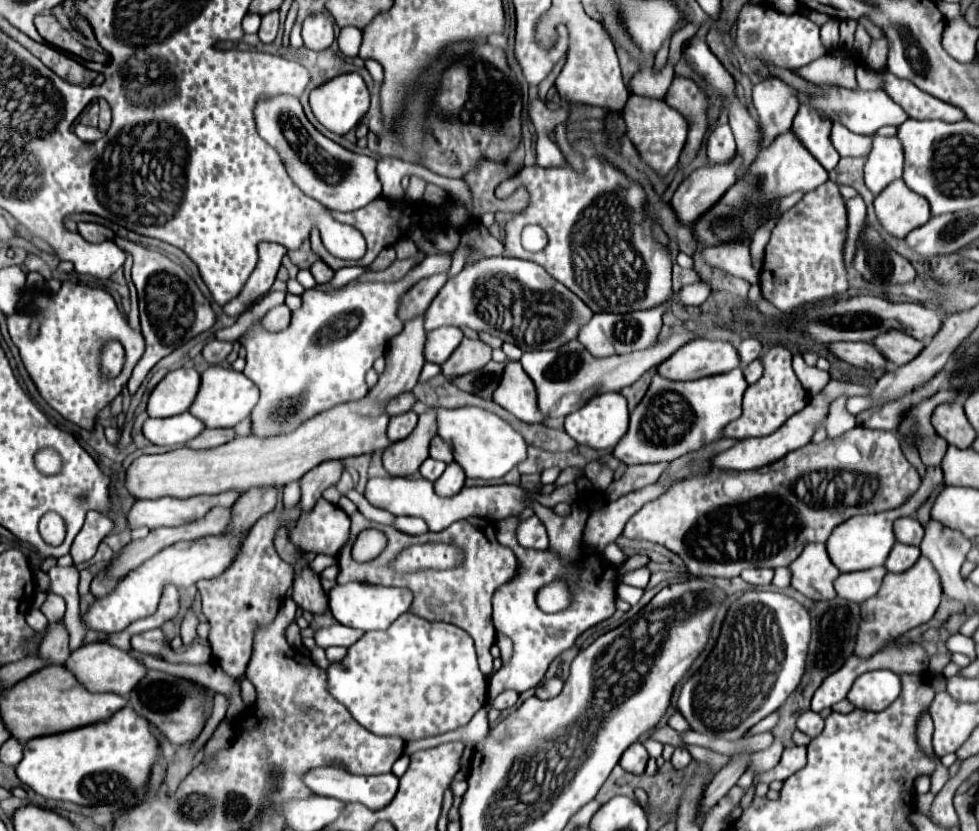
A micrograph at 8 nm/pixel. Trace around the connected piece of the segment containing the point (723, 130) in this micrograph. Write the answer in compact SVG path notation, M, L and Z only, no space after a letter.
M728 124L716 126L708 138L708 160L712 164L728 162L736 152L736 142Z

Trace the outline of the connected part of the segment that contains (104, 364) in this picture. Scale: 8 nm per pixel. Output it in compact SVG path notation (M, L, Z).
M109 341L100 350L100 370L104 378L116 378L123 369L125 352L117 341Z

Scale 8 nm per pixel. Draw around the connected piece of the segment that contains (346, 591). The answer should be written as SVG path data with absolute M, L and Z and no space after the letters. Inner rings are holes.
M350 582L344 586L334 586L330 590L330 612L334 618L350 628L368 632L368 630L386 630L400 614L408 612L412 604L412 594L406 588L386 588L386 586L374 586L374 584L358 584Z

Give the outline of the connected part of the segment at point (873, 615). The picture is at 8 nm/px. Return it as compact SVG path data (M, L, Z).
M920 556L918 562L900 574L886 574L882 582L882 590L874 598L868 598L862 604L862 626L858 632L856 642L856 656L870 658L878 650L882 650L888 642L894 642L902 632L908 632L920 624L926 624L942 598L942 584L938 580L938 572L934 572L934 566L928 558Z

